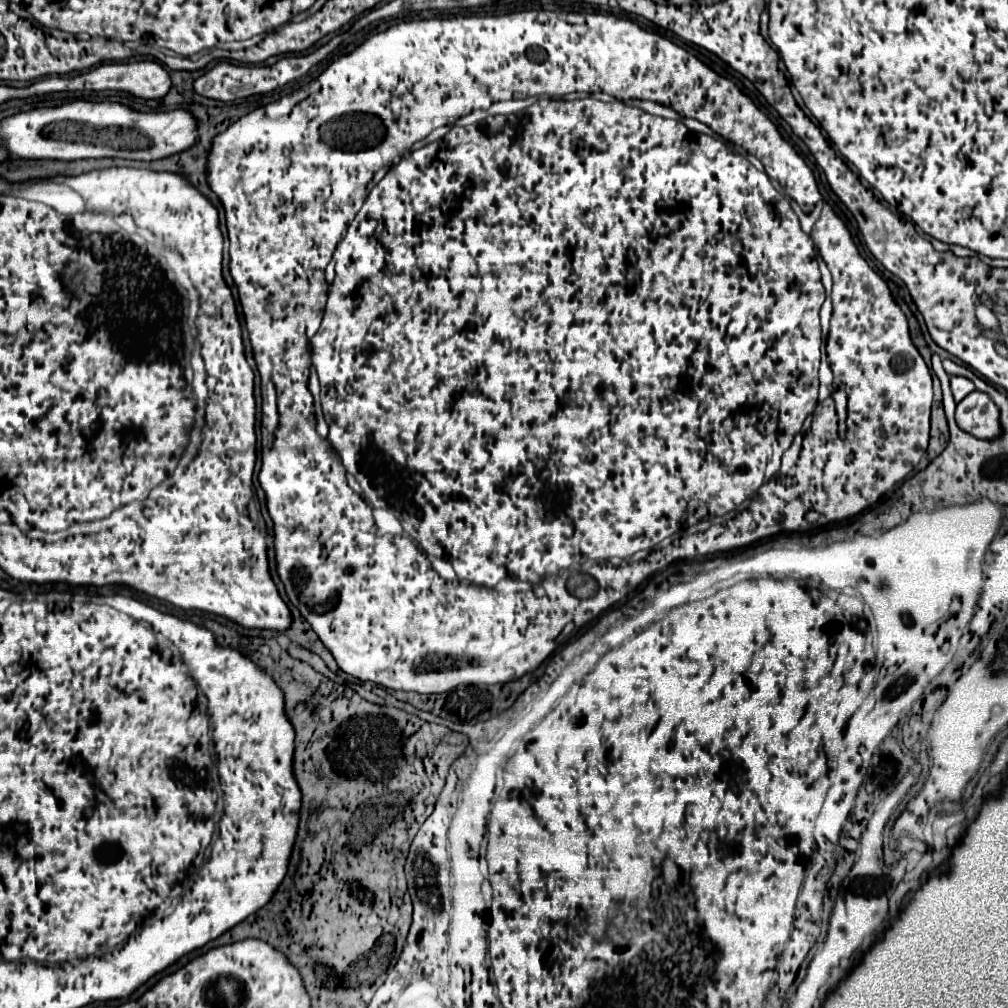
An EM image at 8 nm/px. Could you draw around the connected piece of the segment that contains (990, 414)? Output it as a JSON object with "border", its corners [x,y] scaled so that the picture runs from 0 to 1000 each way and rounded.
{"border":[[[970,387],[948,401],[948,419],[956,429],[976,437],[988,435],[994,429],[988,401],[980,391]]]}

